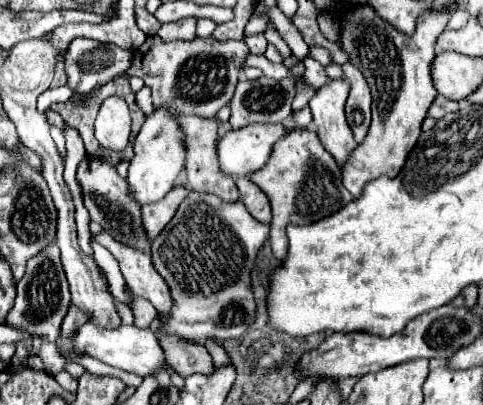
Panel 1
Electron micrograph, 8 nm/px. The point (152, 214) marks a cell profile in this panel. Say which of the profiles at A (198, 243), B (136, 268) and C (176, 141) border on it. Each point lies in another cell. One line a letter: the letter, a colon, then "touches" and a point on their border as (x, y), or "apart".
A: touches (172, 217)
B: apart
C: touches (158, 199)

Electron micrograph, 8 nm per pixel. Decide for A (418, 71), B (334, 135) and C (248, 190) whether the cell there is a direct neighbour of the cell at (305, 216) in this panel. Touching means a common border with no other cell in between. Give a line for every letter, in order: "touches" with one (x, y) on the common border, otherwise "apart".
A: touches (345, 186)
B: touches (327, 151)
C: touches (265, 195)

